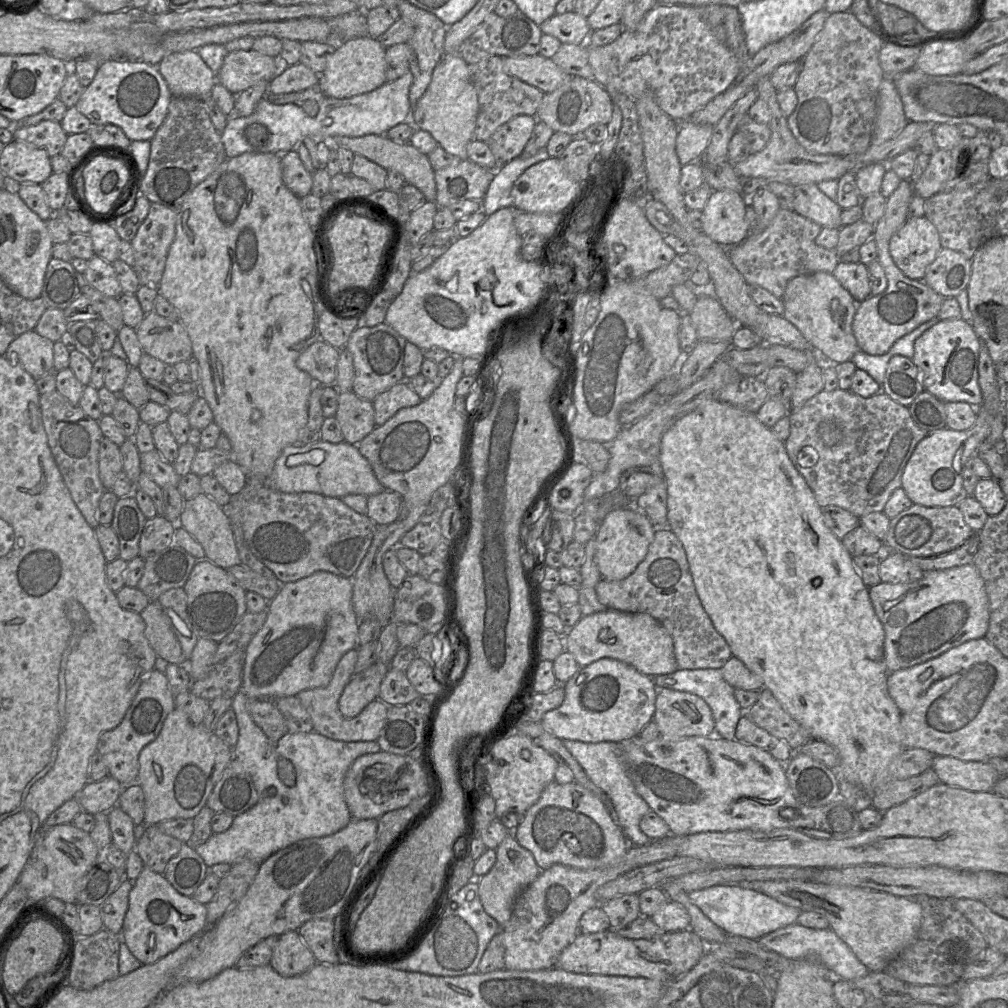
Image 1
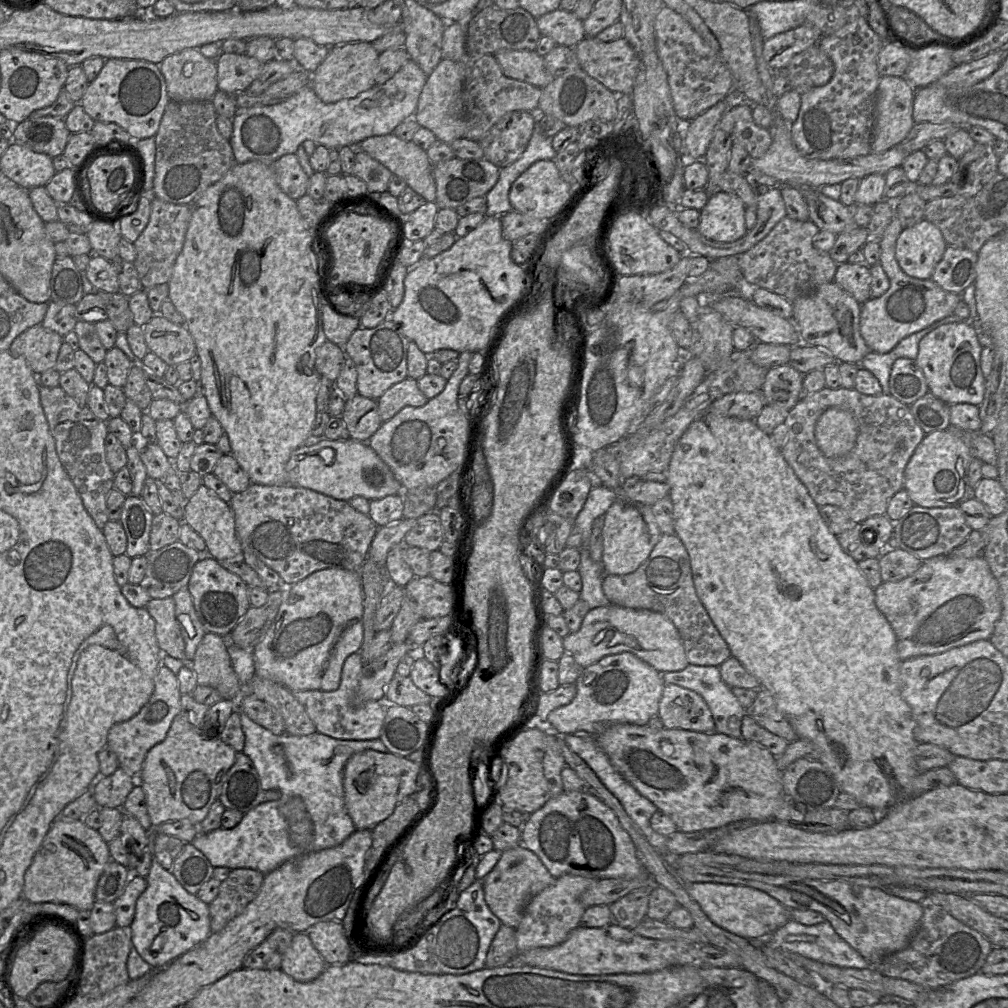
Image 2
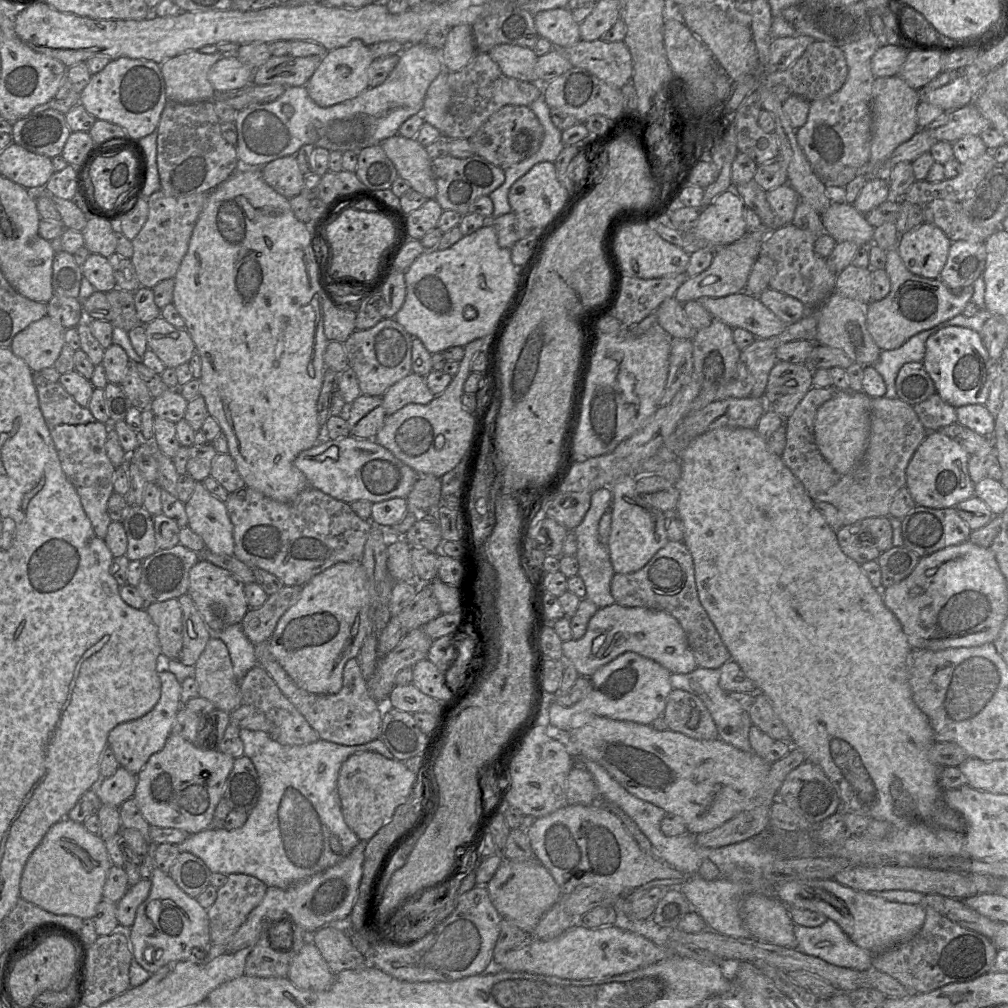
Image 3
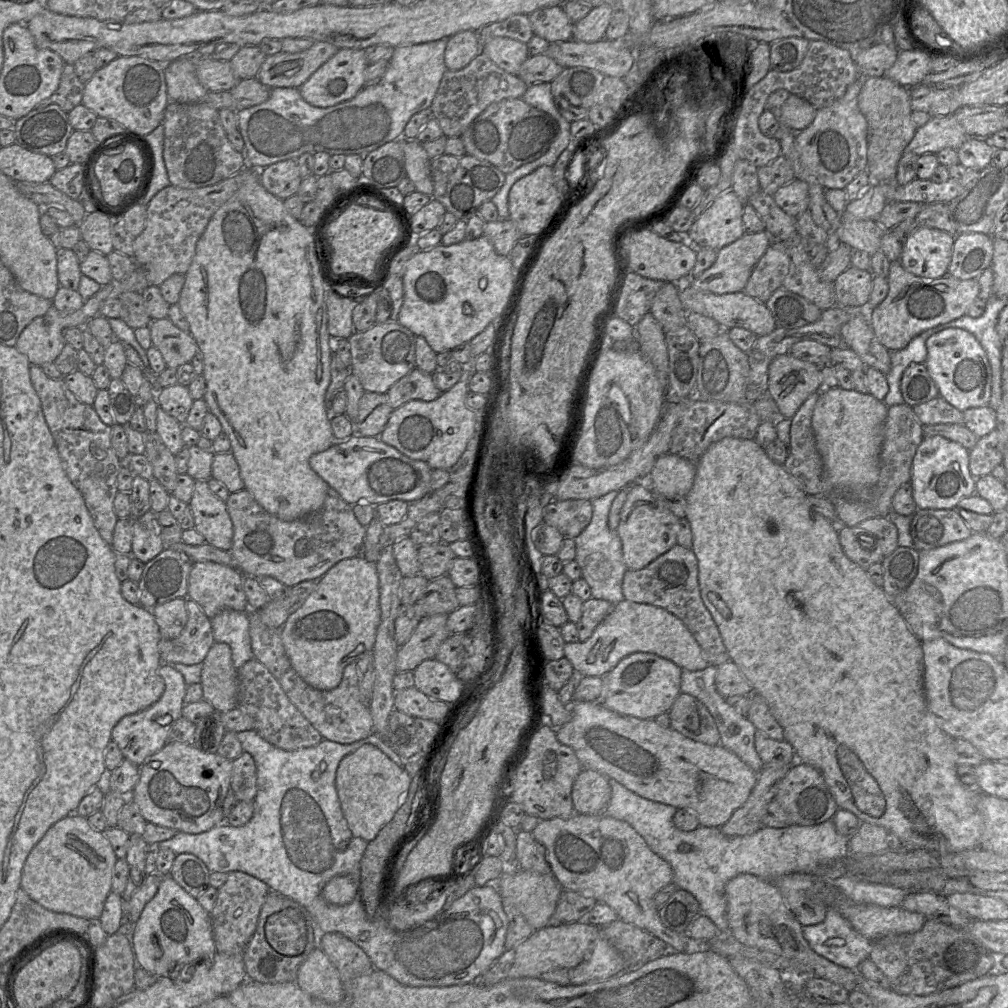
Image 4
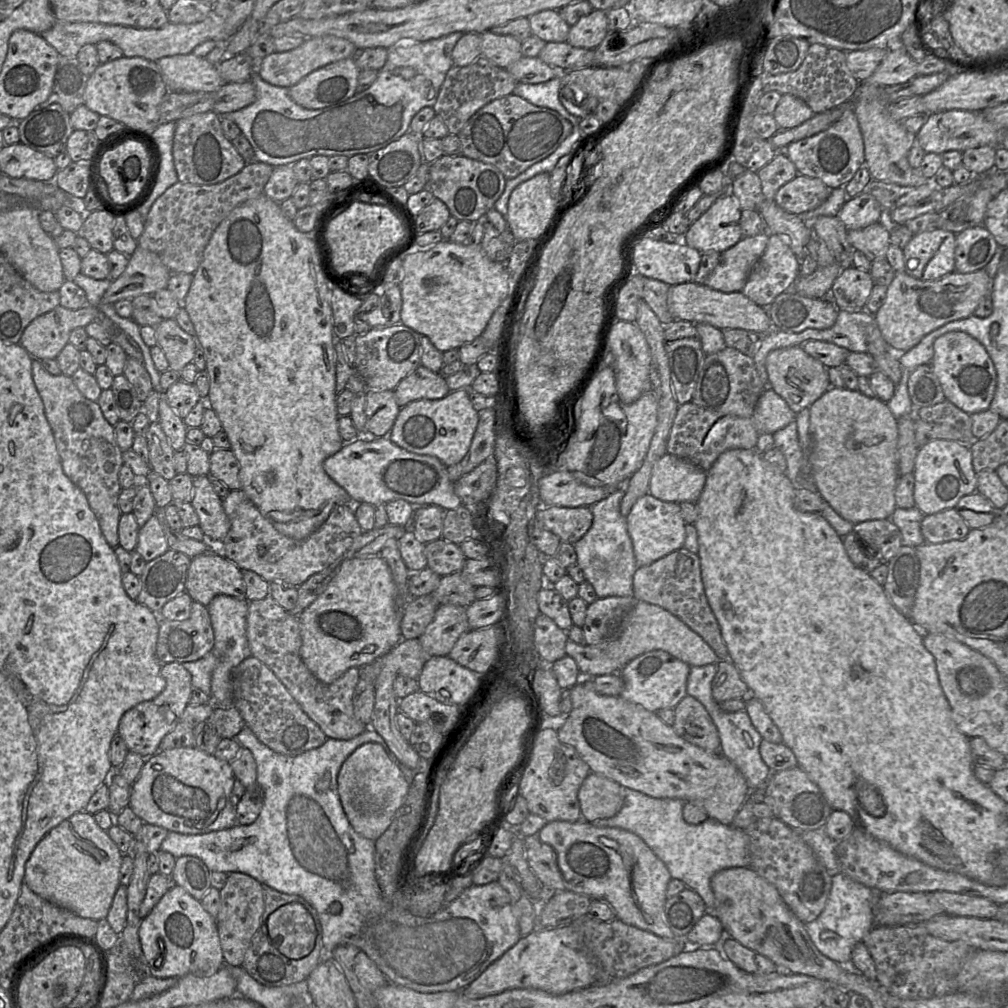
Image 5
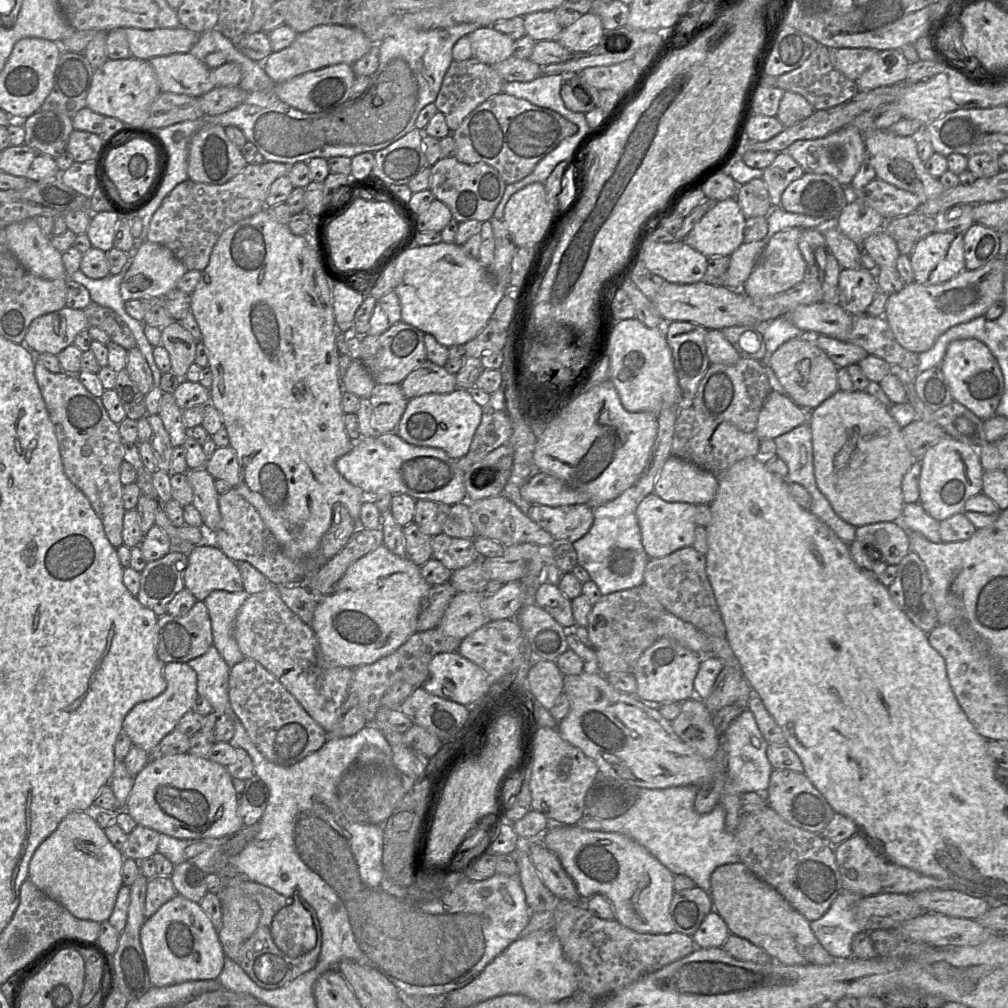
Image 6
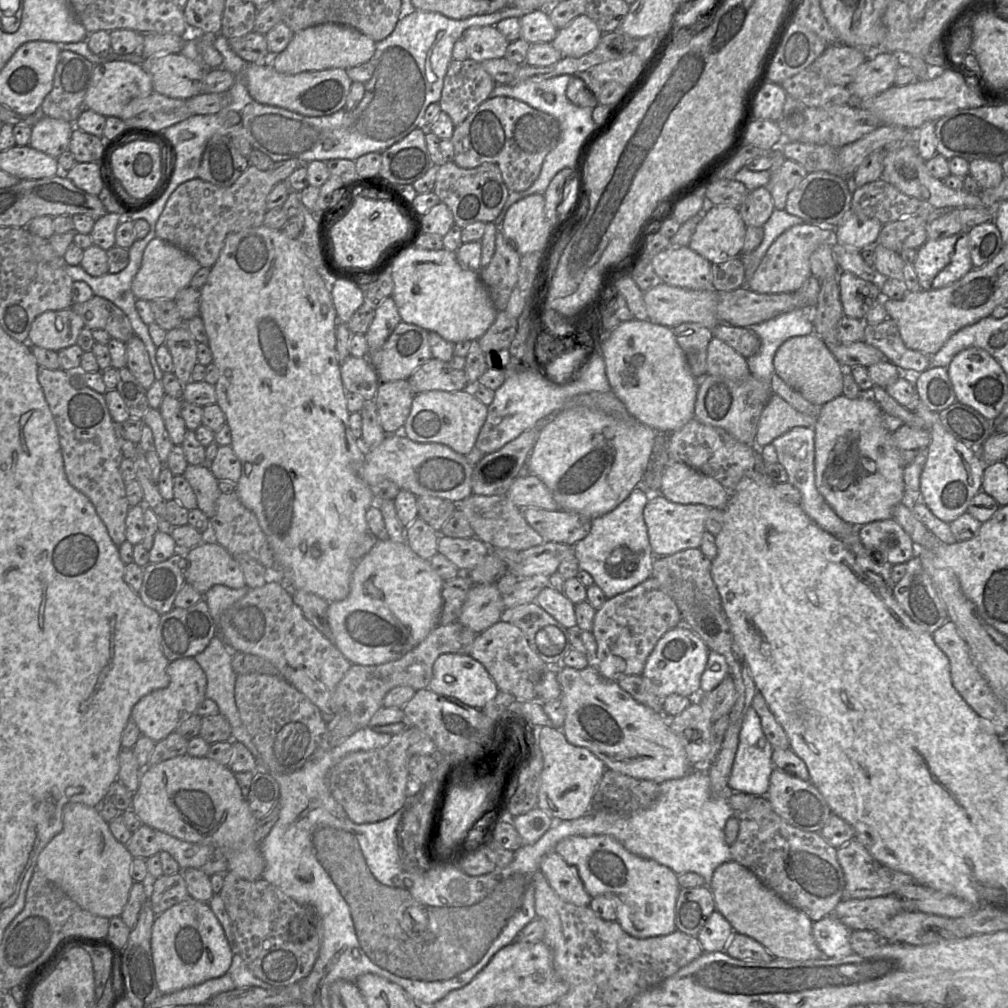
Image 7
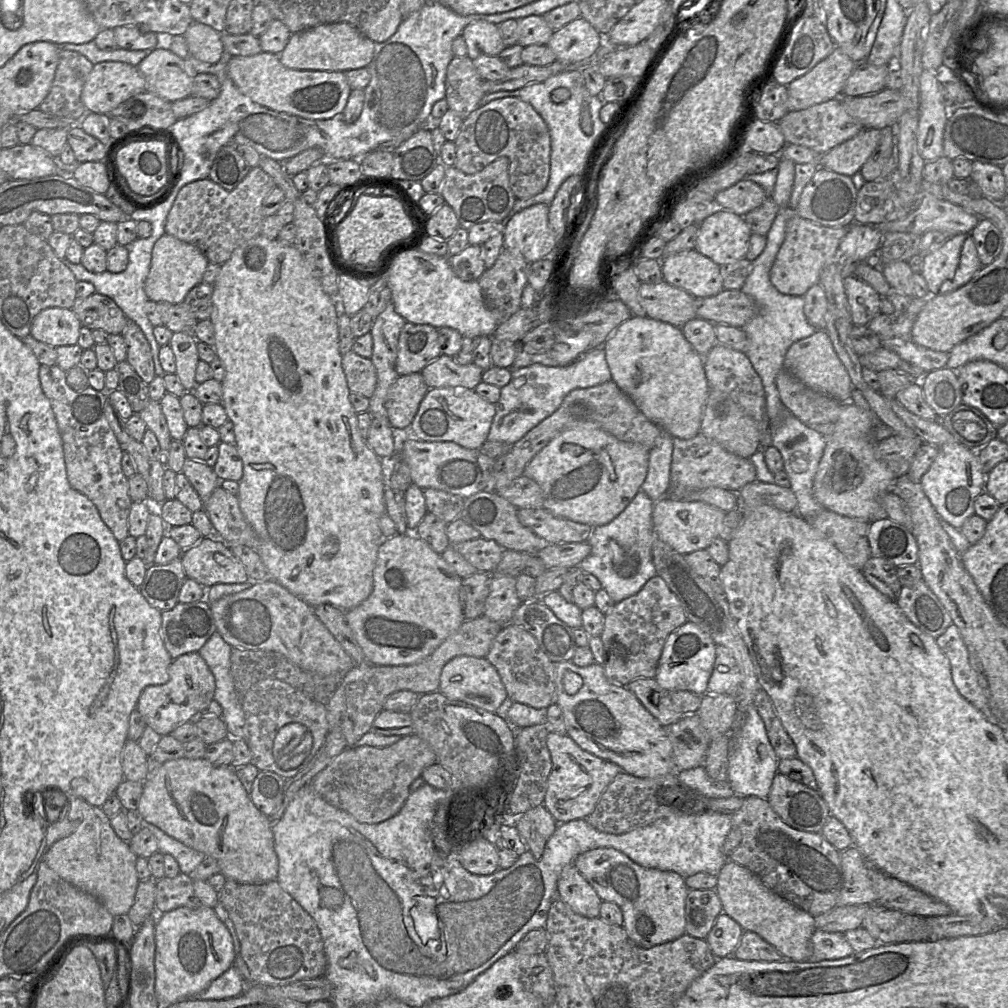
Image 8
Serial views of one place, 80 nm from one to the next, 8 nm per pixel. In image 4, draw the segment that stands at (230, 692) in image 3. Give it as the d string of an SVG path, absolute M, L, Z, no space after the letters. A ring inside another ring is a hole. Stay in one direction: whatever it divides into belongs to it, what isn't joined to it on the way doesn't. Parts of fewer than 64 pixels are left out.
M214 642L202 662L203 700L224 713L238 706L238 675L228 644Z

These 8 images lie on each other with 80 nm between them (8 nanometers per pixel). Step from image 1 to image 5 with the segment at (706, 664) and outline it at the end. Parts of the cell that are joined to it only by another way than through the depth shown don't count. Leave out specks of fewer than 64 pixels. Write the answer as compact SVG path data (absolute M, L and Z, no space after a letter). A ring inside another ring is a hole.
M682 547L650 565L639 567L633 576L633 596L638 601L655 604L669 611L701 636L719 660L728 659L728 650L719 623L705 594L697 554Z

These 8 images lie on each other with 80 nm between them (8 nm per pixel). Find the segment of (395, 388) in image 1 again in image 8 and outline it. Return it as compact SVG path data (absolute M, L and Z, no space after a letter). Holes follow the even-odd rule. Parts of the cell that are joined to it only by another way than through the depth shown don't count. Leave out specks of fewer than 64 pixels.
M441 355L420 372L429 388L464 387L474 389L482 382L484 370L474 363L460 365L453 357Z

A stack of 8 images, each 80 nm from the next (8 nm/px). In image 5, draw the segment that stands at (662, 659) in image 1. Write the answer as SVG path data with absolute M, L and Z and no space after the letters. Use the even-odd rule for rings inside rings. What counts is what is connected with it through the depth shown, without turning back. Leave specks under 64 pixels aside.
M638 601L625 615L618 631L611 638L595 645L577 644L570 639L565 644L565 653L575 660L582 678L620 673L631 660L652 650L663 650L691 667L720 661L702 637L678 617L658 605L644 601Z

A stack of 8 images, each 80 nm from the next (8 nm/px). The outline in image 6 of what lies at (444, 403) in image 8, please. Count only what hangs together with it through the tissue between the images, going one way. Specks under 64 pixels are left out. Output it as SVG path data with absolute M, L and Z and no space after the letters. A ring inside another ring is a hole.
M457 388L447 394L428 393L408 400L396 427L396 433L407 443L444 450L453 459L464 457L470 448L482 419L479 406L466 389Z

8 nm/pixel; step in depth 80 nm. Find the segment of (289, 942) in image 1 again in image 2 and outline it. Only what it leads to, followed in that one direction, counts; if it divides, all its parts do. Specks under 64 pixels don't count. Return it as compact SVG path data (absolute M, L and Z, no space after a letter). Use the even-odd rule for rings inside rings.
M295 933L285 951L280 970L298 982L310 982L322 974L327 964L306 933Z

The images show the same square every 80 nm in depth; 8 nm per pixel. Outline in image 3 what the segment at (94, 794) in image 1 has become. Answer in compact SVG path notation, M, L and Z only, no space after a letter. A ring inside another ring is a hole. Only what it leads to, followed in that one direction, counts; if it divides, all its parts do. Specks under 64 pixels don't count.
M119 766L116 773L102 779L95 788L102 805L120 807L126 800L134 796L137 786L137 775Z

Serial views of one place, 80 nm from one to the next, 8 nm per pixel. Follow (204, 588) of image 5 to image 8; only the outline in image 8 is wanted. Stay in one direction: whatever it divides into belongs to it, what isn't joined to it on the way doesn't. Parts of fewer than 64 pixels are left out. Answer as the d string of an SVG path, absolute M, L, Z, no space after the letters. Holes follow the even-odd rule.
M217 536L202 537L198 544L182 551L180 559L186 577L206 589L215 584L248 581L244 566Z

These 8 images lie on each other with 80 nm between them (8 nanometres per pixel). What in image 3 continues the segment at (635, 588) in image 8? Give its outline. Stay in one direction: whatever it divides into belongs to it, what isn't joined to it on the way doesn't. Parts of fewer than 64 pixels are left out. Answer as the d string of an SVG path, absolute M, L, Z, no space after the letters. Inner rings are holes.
M610 487L599 488L592 492L590 507L582 522L573 530L577 539L577 552L575 557L578 560L578 575L585 584L586 596L584 599L594 603L598 608L610 606L615 600L610 591L611 580L615 574L610 561L607 545L600 541L598 525L601 517L611 505L612 491Z

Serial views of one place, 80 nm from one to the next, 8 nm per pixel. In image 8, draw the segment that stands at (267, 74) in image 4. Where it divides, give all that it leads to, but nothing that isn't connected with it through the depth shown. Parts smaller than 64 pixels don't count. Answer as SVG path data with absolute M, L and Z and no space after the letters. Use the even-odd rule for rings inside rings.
M347 22L320 24L293 33L279 59L290 69L344 72L367 67L374 55L374 45L374 41Z

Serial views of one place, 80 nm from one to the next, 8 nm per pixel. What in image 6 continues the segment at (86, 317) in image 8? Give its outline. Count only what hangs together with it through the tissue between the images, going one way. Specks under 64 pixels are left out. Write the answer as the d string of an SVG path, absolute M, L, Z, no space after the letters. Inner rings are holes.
M93 302L83 310L90 327L102 329L109 335L111 341L127 351L137 346L133 333L115 311Z

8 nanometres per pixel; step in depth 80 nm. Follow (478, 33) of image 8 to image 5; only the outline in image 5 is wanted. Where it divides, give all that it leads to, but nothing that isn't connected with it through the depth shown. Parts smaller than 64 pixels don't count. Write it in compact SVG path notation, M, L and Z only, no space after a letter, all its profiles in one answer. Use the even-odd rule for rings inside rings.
M485 31L481 35L481 55L500 68L506 69L522 57L521 43L511 35Z

